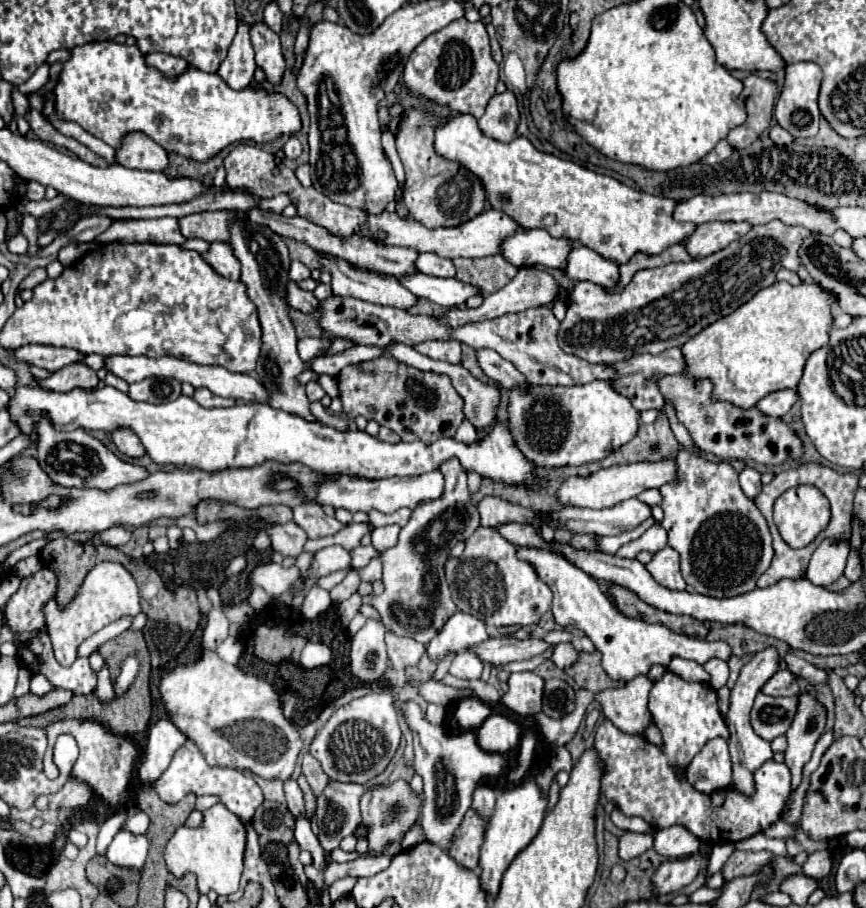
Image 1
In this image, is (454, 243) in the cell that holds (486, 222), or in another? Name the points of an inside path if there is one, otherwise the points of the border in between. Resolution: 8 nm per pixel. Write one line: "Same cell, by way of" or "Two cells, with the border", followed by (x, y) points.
Same cell, by way of (472, 240)

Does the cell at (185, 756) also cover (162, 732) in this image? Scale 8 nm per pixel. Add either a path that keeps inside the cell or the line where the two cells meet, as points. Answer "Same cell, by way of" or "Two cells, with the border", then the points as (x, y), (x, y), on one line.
Two cells, with the border (153, 786), (153, 783), (168, 768), (176, 750), (187, 739)

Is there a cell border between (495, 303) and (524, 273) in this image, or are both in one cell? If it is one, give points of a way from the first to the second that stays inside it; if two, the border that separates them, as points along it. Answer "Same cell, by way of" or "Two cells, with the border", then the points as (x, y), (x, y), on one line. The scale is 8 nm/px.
Same cell, by way of (514, 295)

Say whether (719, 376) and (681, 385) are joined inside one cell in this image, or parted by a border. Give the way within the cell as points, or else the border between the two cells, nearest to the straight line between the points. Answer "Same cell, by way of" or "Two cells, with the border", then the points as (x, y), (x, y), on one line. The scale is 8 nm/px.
Two cells, with the border (682, 373), (695, 381), (710, 380), (713, 386), (711, 399), (714, 402), (727, 402), (744, 410), (755, 406)

